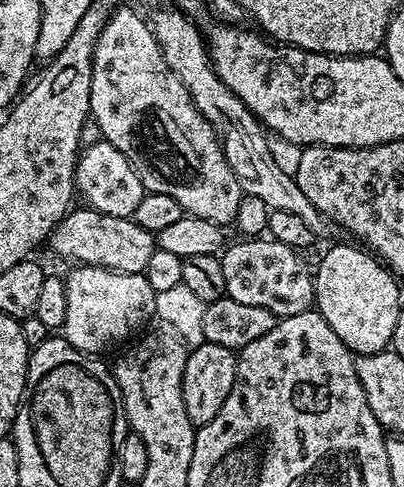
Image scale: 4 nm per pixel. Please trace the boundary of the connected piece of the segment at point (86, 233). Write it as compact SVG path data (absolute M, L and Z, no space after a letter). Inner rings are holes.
M91 209L76 210L69 210L68 214L64 216L64 220L52 230L50 247L53 247L62 258L69 259L69 264L72 265L101 267L102 269L110 269L118 273L130 273L131 275L144 274L146 265L150 265L150 257L154 257L154 253L158 249L158 239L153 232L142 229L142 225L138 225L131 218L110 217L106 213Z

